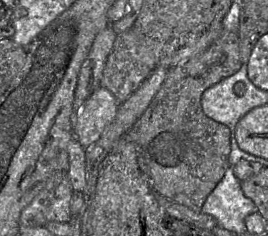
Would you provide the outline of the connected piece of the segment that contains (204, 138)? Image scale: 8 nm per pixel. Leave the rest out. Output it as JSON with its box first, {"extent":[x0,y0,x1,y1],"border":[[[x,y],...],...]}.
{"extent":[124,29,241,212],"border":[[[224,29],[219,39],[207,50],[185,60],[169,73],[144,114],[124,135],[137,145],[140,152],[140,166],[147,174],[156,194],[187,206],[195,212],[201,212],[207,197],[223,179],[230,167],[230,129],[205,115],[201,98],[208,88],[234,75],[241,66],[239,35]]]}

